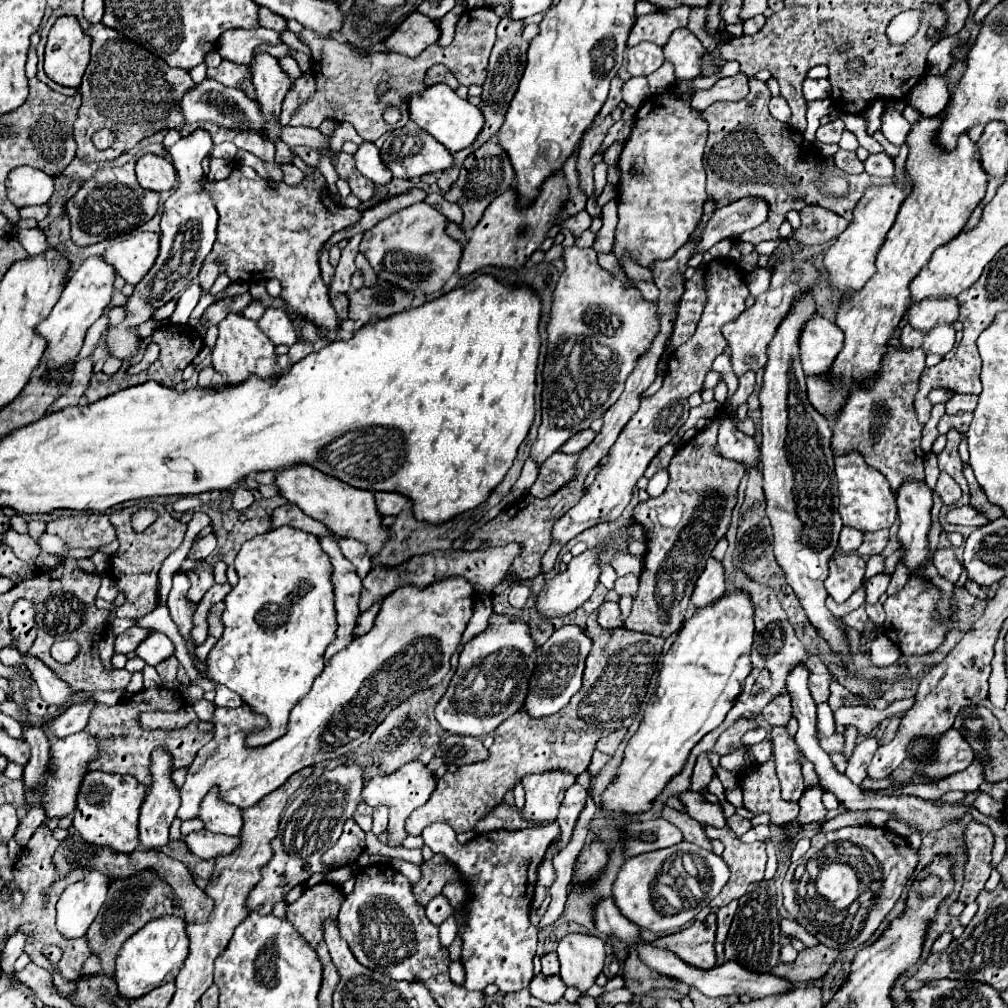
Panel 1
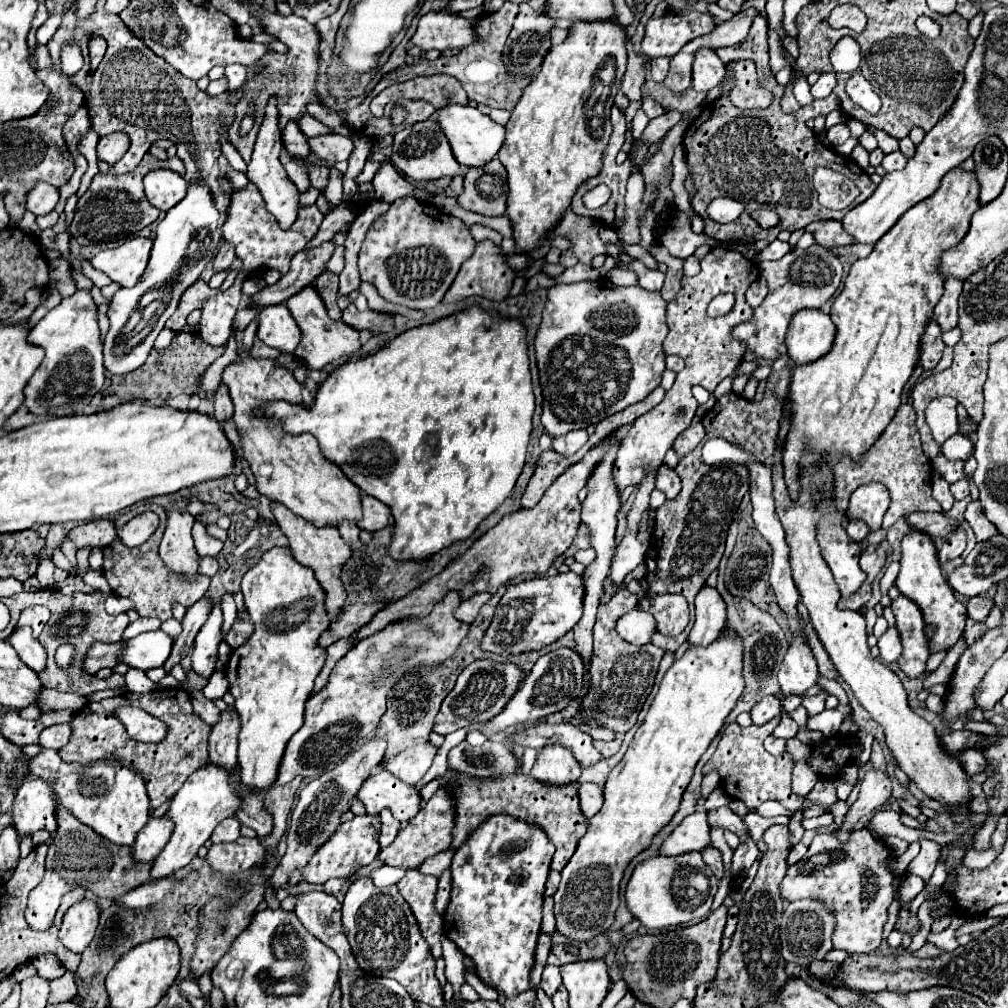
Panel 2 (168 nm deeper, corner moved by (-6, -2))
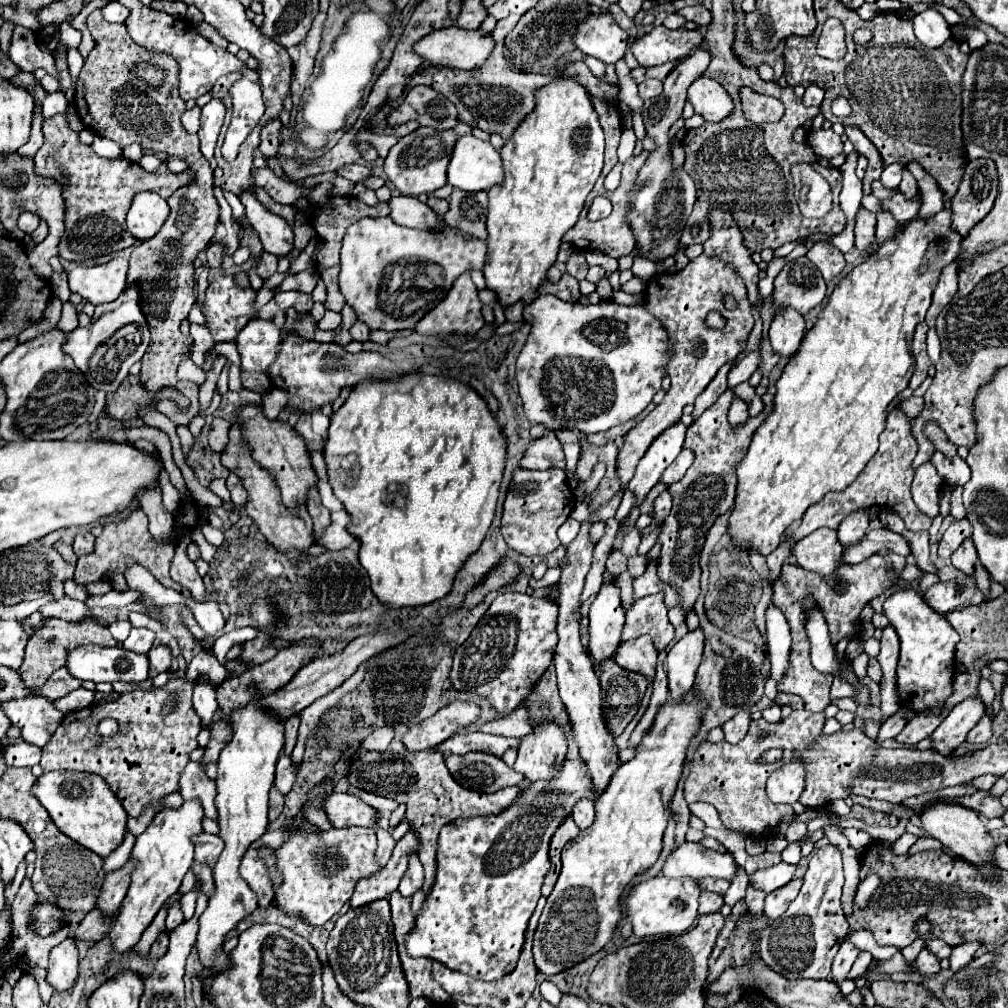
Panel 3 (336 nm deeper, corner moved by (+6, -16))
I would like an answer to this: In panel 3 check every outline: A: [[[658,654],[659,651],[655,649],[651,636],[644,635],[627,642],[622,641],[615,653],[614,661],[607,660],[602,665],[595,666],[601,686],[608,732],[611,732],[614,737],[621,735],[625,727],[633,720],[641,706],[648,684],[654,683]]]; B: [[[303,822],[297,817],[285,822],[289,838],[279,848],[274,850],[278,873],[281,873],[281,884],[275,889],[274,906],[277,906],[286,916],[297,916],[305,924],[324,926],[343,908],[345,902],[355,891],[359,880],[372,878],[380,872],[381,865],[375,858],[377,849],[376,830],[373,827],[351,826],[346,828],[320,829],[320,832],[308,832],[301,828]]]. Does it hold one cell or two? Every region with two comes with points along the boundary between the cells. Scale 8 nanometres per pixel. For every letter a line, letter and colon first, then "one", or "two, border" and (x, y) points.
A: two, border (613, 661), (627, 670), (640, 673), (650, 682)
B: one

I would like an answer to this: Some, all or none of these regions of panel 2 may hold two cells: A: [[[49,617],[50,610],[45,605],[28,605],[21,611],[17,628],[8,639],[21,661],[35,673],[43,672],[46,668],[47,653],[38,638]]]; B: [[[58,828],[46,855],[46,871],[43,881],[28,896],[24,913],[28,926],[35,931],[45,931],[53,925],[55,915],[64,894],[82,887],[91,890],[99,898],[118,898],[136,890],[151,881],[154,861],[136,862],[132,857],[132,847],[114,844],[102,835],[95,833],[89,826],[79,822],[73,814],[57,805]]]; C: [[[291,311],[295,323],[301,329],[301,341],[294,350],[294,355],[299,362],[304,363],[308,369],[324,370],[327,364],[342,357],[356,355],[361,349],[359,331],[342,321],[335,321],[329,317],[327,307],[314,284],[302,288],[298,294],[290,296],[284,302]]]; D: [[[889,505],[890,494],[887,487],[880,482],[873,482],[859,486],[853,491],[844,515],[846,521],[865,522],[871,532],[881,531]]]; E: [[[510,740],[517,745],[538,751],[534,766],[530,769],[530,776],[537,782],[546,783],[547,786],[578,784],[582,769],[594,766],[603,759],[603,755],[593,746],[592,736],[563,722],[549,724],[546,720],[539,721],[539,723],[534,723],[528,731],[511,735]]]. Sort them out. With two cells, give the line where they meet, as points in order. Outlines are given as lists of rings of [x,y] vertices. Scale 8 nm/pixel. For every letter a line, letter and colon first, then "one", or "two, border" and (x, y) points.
A: two, border (17, 628), (27, 625), (37, 639)
B: one
C: one
D: one
E: two, border (538, 751), (545, 745), (563, 745), (571, 751), (574, 759), (582, 768)

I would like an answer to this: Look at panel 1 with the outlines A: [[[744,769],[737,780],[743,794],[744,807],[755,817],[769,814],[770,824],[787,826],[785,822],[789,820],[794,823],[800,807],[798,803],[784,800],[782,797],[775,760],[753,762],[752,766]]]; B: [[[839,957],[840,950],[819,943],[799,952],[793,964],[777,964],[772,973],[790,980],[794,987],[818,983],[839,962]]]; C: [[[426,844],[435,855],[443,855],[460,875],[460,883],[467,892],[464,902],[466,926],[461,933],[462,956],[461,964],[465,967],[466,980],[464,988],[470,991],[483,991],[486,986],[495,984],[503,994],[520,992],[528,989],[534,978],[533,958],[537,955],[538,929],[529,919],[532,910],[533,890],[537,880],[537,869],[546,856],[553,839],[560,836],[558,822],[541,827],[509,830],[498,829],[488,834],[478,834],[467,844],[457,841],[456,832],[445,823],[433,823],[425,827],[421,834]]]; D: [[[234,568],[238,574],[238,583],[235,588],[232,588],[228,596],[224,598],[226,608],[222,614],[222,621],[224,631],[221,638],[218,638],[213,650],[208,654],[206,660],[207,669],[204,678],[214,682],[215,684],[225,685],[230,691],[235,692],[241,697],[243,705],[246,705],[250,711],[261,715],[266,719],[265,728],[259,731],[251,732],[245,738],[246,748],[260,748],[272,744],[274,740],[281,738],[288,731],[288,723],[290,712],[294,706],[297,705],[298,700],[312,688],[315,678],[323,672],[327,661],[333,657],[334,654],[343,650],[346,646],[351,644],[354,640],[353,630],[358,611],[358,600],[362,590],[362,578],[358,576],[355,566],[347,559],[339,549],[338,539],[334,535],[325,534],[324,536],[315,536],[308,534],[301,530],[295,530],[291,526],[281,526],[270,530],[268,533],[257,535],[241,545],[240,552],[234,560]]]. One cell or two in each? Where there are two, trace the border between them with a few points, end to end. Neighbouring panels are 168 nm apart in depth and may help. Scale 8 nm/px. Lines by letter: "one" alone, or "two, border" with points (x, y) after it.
A: one
B: one
C: one
D: two, border (318, 536), (320, 548), (331, 566), (336, 622), (335, 635), (324, 651), (325, 663)

